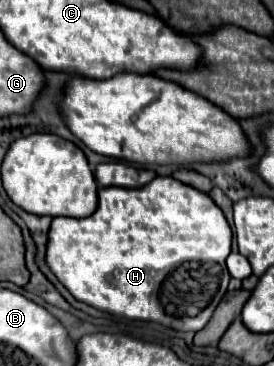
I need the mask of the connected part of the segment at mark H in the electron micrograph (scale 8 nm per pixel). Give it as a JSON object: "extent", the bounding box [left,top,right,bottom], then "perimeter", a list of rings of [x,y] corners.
{"extent":[45,177,231,331],"perimeter":[[[155,177],[139,189],[103,187],[99,207],[85,219],[55,217],[47,235],[45,263],[77,299],[111,315],[155,321],[175,331],[201,331],[229,285],[225,259],[231,253],[231,227],[207,193],[173,177]]]}

